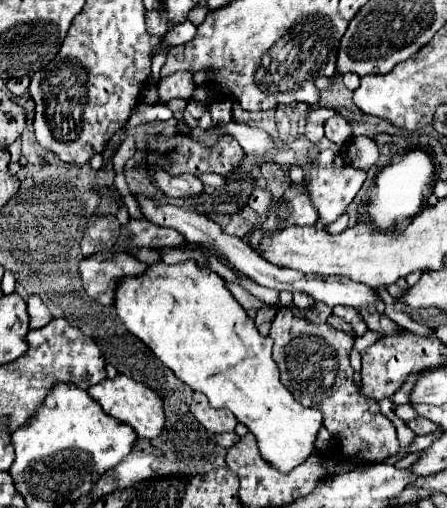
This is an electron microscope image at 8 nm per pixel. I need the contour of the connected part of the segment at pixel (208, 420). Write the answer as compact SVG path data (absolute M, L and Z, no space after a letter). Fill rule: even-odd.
M195 392L193 394L193 402L191 402L191 414L193 418L207 430L207 432L213 432L213 434L221 434L221 432L233 432L233 428L237 426L237 420L235 416L221 408L221 410L215 410L209 406L207 402L207 396L203 396L201 392Z

